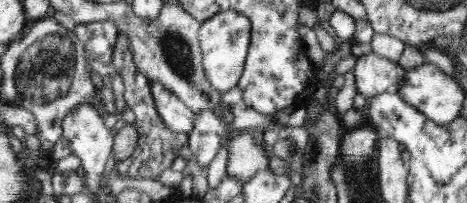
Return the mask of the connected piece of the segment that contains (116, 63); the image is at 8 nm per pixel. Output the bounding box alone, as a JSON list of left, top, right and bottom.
[112,32,188,180]

